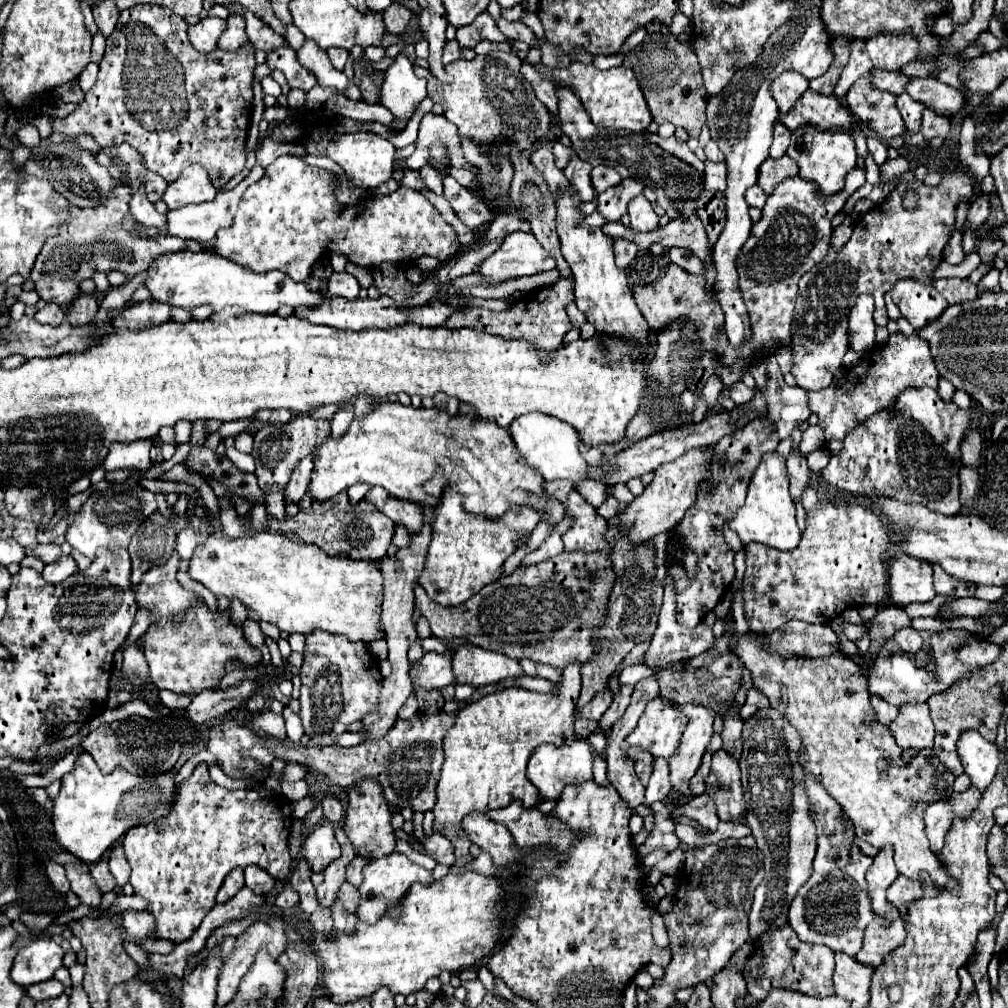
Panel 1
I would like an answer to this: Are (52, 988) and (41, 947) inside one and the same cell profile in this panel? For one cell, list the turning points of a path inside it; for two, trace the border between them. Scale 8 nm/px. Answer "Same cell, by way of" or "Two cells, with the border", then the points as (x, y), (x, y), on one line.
Two cells, with the border (25, 989), (28, 989), (30, 986), (32, 986), (32, 984), (39, 984), (40, 982), (48, 981), (50, 980), (50, 978), (54, 977)

